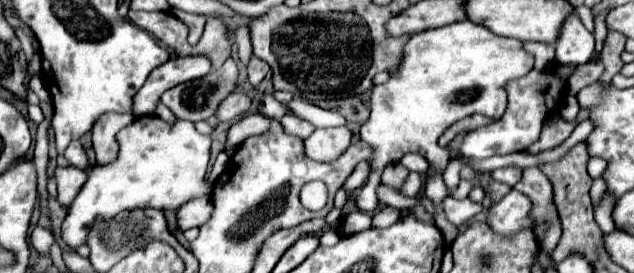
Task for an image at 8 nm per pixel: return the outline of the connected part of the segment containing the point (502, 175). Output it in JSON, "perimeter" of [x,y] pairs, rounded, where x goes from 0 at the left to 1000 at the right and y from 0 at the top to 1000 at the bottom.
{"perimeter":[[[787,615],[787,623],[778,623],[774,630],[774,659],[781,667],[793,667],[800,681],[812,681],[819,659],[822,659],[822,615]]]}

